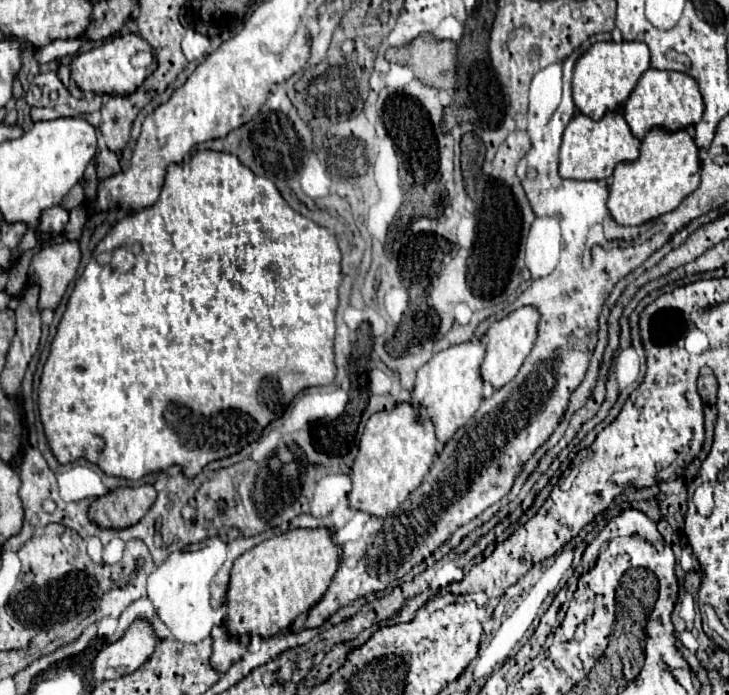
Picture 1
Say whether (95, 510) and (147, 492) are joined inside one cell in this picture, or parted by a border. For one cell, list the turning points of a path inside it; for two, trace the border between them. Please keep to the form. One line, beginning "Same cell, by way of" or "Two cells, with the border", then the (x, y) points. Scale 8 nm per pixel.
Same cell, by way of (122, 499)

